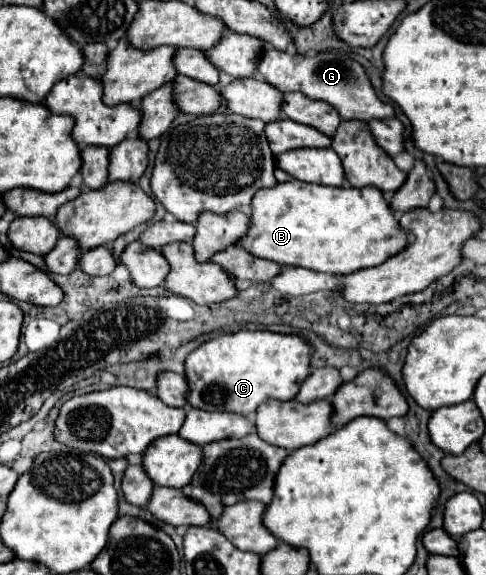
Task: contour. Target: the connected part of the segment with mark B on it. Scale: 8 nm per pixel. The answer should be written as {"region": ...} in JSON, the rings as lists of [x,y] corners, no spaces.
{"region":[[[290,180],[276,184],[274,188],[262,188],[252,198],[252,226],[240,242],[250,254],[266,260],[274,260],[286,266],[300,266],[314,272],[352,274],[362,268],[378,266],[386,258],[402,252],[408,244],[408,234],[398,226],[390,204],[382,192],[372,186],[366,188],[328,188],[320,184],[304,184]]]}

